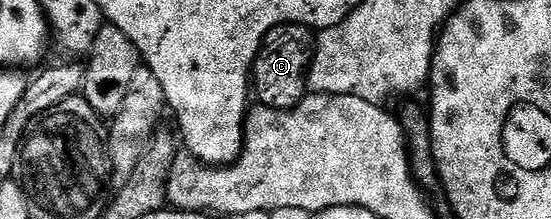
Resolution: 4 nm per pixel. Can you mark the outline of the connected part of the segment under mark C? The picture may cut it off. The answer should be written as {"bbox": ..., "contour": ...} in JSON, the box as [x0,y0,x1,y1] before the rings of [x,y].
{"bbox":[251,25,315,109],"contour":[[[280,25],[265,36],[265,42],[253,60],[251,85],[255,90],[255,97],[260,104],[272,109],[294,109],[307,96],[307,82],[309,80],[309,65],[313,62],[315,52],[315,33],[307,25]]]}

